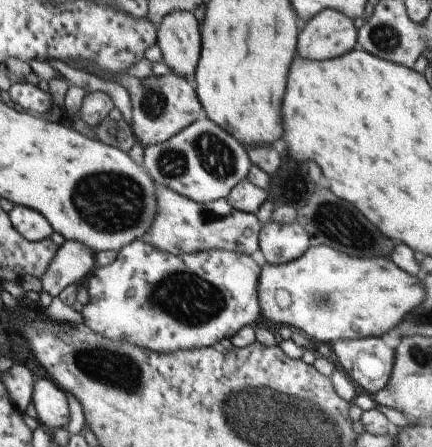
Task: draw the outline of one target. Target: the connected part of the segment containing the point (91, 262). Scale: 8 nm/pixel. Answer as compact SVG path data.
M66 240L61 245L56 261L41 279L43 289L52 297L58 297L68 285L92 275L96 267L96 252L80 241Z

